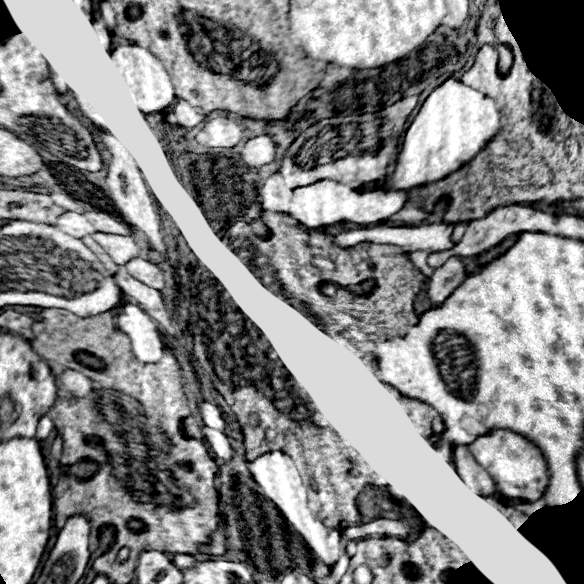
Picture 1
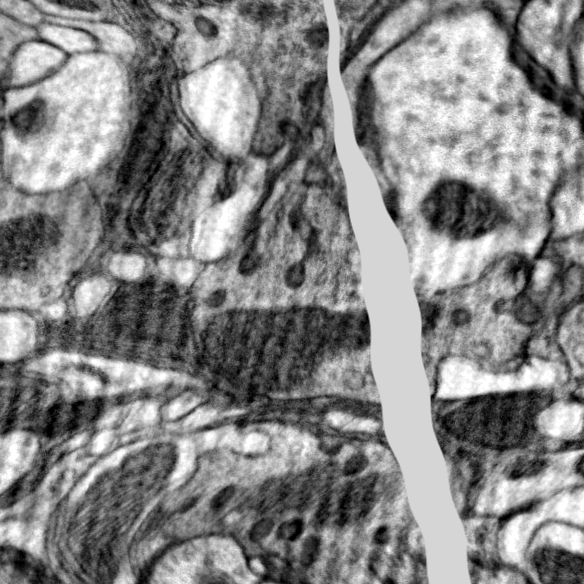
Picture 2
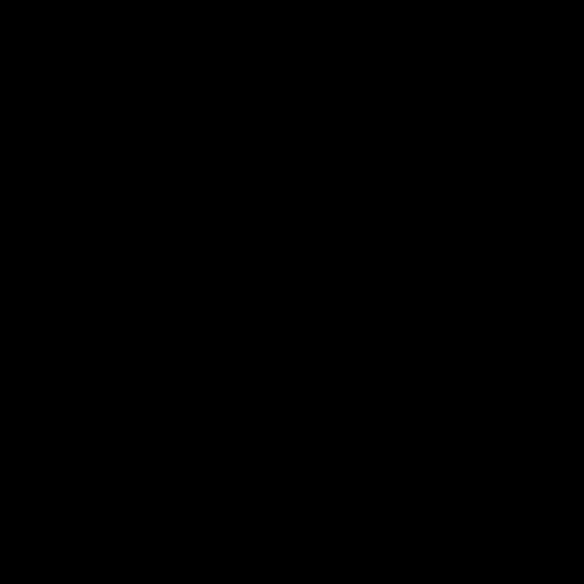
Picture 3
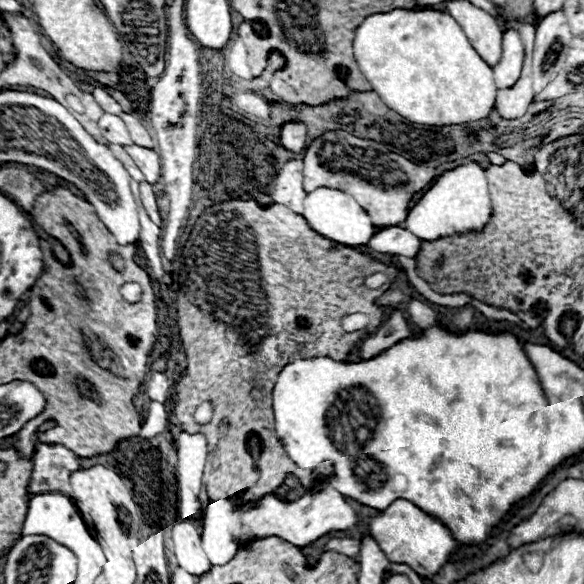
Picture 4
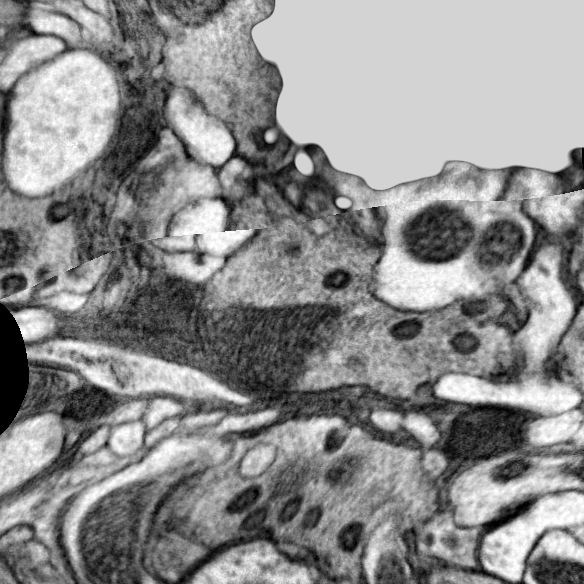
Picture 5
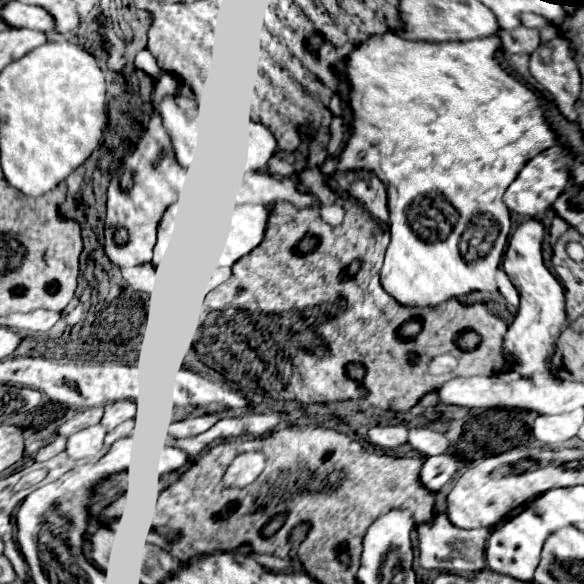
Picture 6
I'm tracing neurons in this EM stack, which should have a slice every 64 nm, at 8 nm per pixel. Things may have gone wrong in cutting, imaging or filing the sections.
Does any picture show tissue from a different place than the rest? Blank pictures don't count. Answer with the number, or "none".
none

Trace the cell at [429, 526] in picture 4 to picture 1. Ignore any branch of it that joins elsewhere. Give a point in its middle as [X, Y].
[515, 466]

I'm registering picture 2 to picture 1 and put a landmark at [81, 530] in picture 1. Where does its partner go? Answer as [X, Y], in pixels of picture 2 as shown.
[362, 581]

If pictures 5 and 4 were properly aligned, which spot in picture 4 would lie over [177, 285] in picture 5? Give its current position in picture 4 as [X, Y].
[267, 166]

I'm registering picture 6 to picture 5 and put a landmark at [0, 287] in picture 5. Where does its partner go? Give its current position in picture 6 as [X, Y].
[8, 298]

